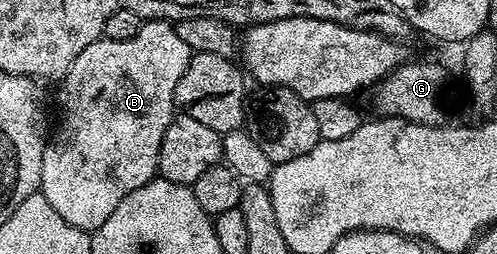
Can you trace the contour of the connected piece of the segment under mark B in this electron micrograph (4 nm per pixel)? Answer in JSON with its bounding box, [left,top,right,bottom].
[39,38,184,232]

